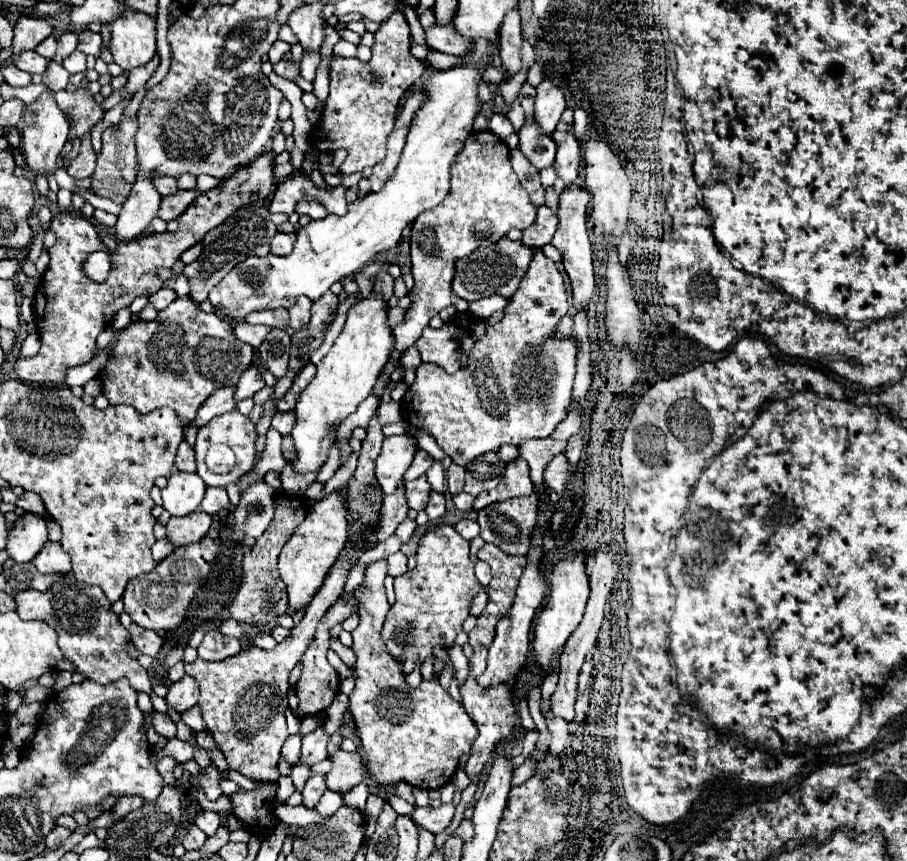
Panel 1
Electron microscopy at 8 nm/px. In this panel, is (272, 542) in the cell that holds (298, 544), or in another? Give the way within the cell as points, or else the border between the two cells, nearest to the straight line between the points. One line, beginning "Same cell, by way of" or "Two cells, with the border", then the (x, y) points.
Two cells, with the border (289, 612), (287, 588), (277, 571), (277, 561), (285, 543), (289, 541), (295, 529), (305, 520), (308, 509)

